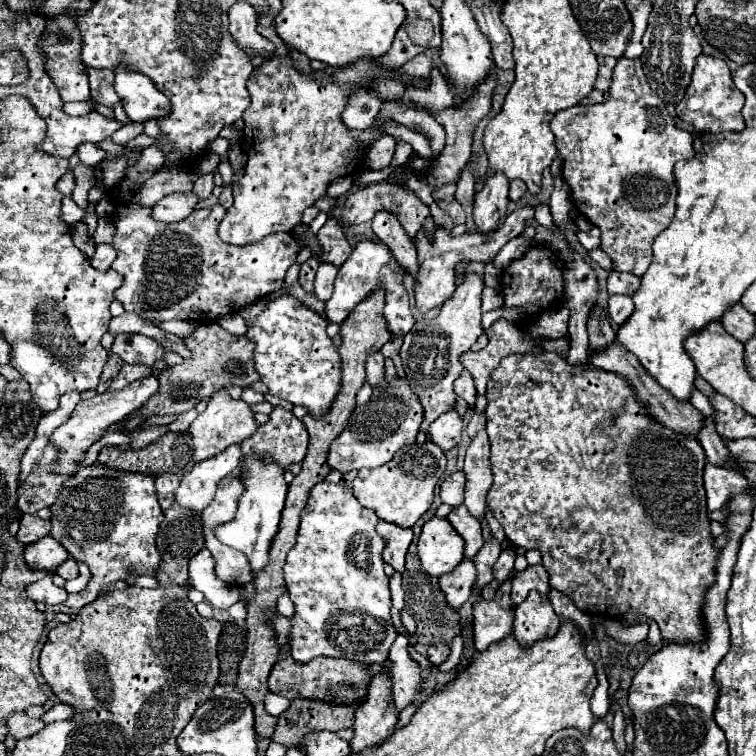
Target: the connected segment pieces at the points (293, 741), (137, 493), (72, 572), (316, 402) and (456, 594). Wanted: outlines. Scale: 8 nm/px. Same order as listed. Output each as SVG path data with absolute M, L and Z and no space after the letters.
M294 698L290 708L278 716L272 740L286 748L298 746L300 738L314 730L338 732L354 722L356 704L326 704L310 698Z
M100 464L82 466L72 478L68 478L68 486L60 490L50 512L50 538L58 540L72 558L82 558L92 572L86 590L70 594L64 602L72 612L80 612L82 606L96 600L104 588L126 582L130 576L158 574L162 556L156 548L156 536L164 512L158 504L152 476L108 470Z
M68 558L60 568L56 568L56 574L58 574L58 576L62 576L64 580L76 578L76 576L78 576L78 564L76 564L76 560Z
M282 296L268 304L258 316L256 324L248 328L246 336L256 344L254 362L260 382L266 384L272 396L304 406L314 418L322 418L332 408L332 402L340 394L342 362L330 336L326 334L326 318L316 310L304 306L294 296Z
M462 560L452 572L440 576L440 588L452 610L460 610L460 606L470 598L474 578L476 578L476 570L474 564L468 560Z

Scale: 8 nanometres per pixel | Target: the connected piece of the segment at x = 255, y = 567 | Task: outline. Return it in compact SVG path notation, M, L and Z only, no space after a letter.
M256 456L246 458L244 468L246 468L246 474L244 474L242 482L244 482L246 490L238 498L236 516L232 518L232 522L216 526L214 534L222 544L228 544L228 546L244 552L248 556L250 570L260 572L264 566L268 566L272 540L276 538L278 528L280 528L280 514L284 510L284 498L286 498L288 486L284 482L280 466L274 466L268 460L258 460Z

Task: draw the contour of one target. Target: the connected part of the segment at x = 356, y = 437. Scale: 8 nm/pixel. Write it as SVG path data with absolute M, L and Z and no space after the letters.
M386 360L386 374L390 386L374 390L370 402L352 412L348 426L330 446L328 464L342 474L360 468L380 468L384 462L390 462L400 448L410 446L416 440L422 422L422 406L408 382L396 376L392 360Z

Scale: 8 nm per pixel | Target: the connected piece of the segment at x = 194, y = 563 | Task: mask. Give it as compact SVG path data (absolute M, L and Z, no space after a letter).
M202 548L188 564L190 586L200 590L204 598L216 608L230 608L234 602L240 600L240 590L236 586L228 586L226 582L218 580L214 574L214 560L208 548Z

